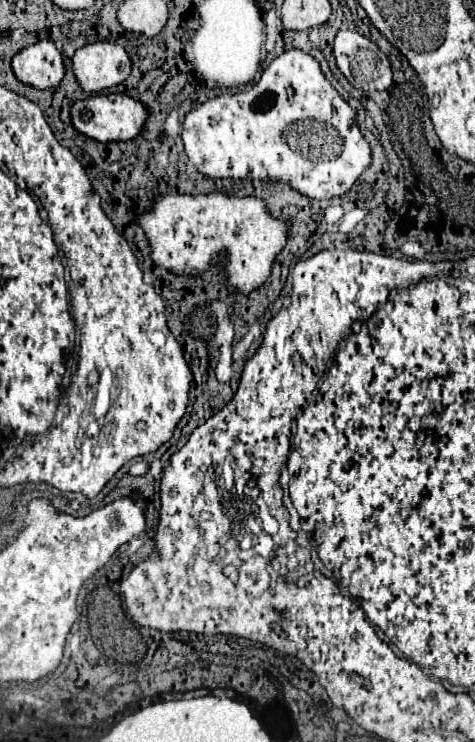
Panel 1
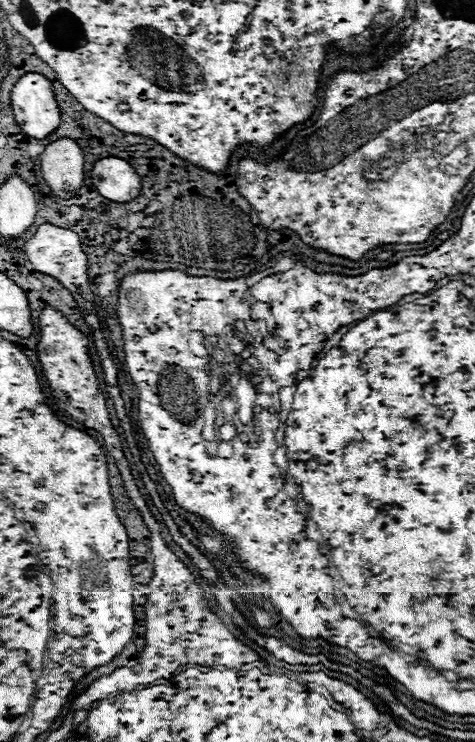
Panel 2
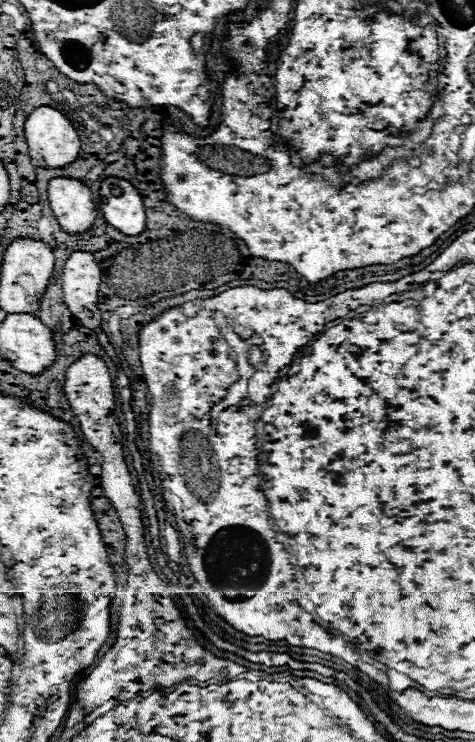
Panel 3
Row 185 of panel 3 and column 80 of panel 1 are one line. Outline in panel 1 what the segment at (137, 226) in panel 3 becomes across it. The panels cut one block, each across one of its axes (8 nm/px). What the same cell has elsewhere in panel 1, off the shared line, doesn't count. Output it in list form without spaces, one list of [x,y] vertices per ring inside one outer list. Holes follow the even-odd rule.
[[[104,94],[104,96],[92,96],[88,100],[78,100],[72,106],[72,124],[78,132],[98,140],[98,142],[120,142],[120,140],[132,140],[136,138],[146,120],[150,116],[150,108],[146,104],[142,104],[140,100],[134,100],[128,94]],[[90,110],[92,118],[84,120],[82,112]]]

